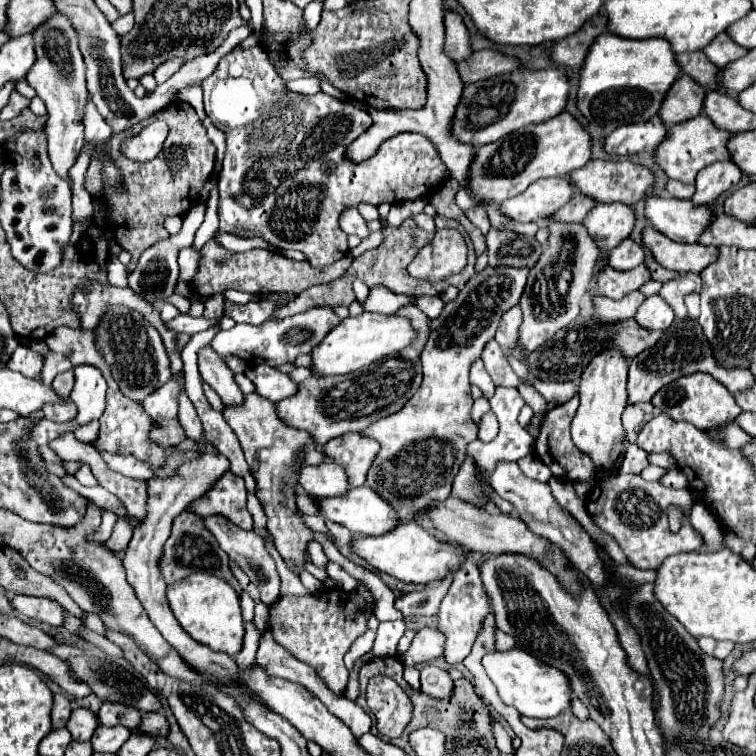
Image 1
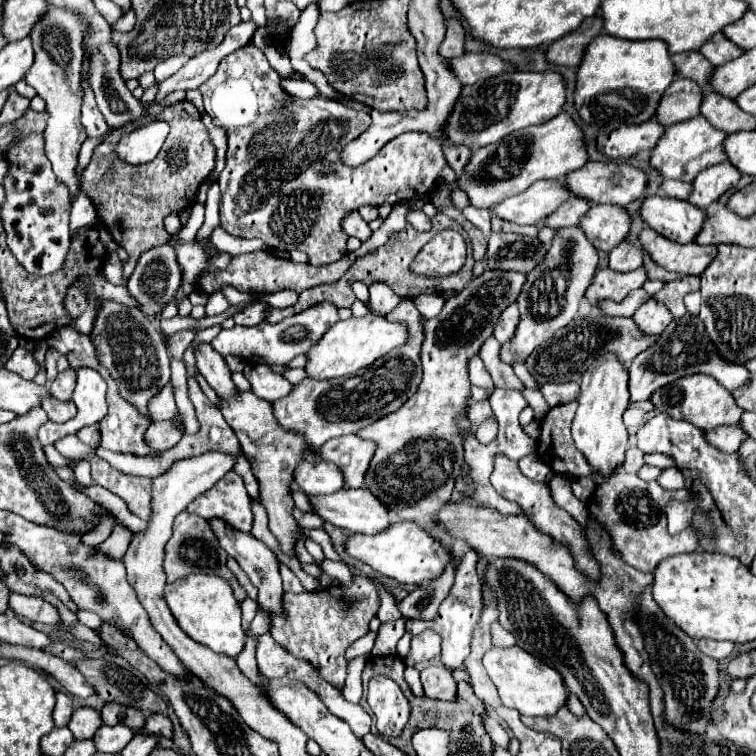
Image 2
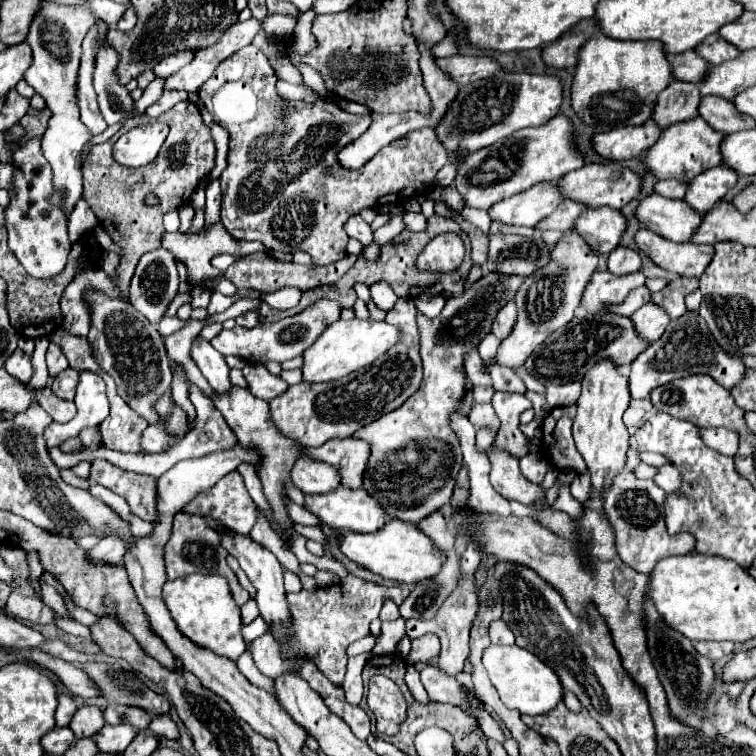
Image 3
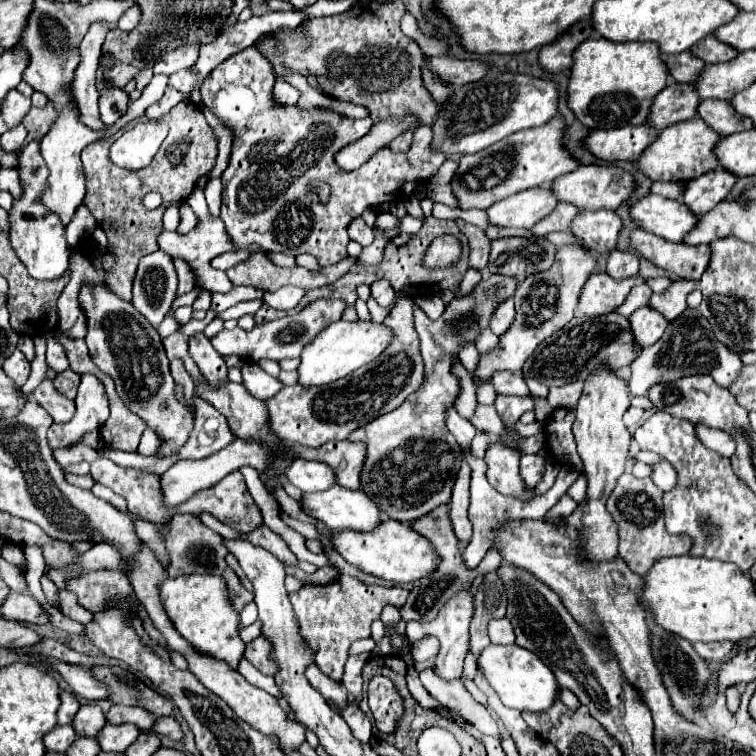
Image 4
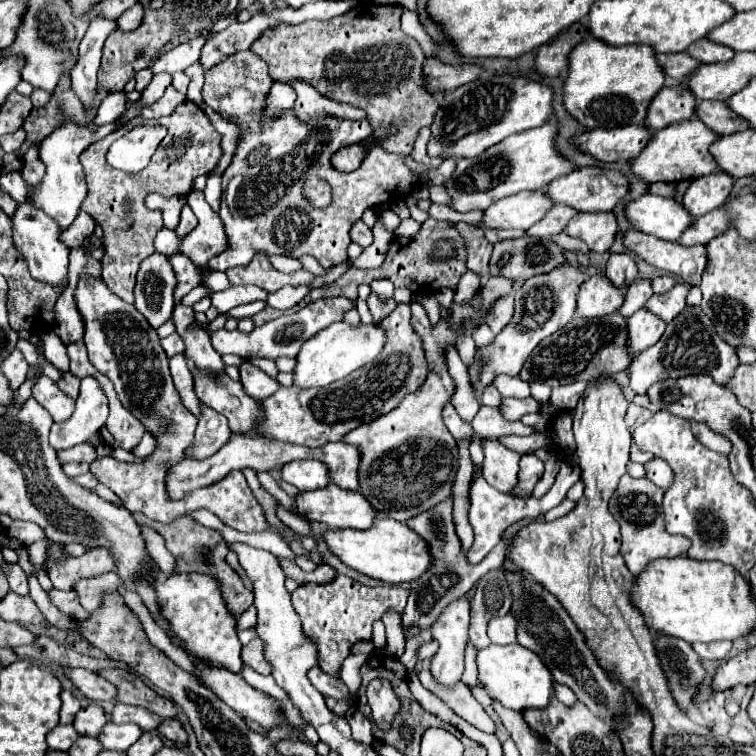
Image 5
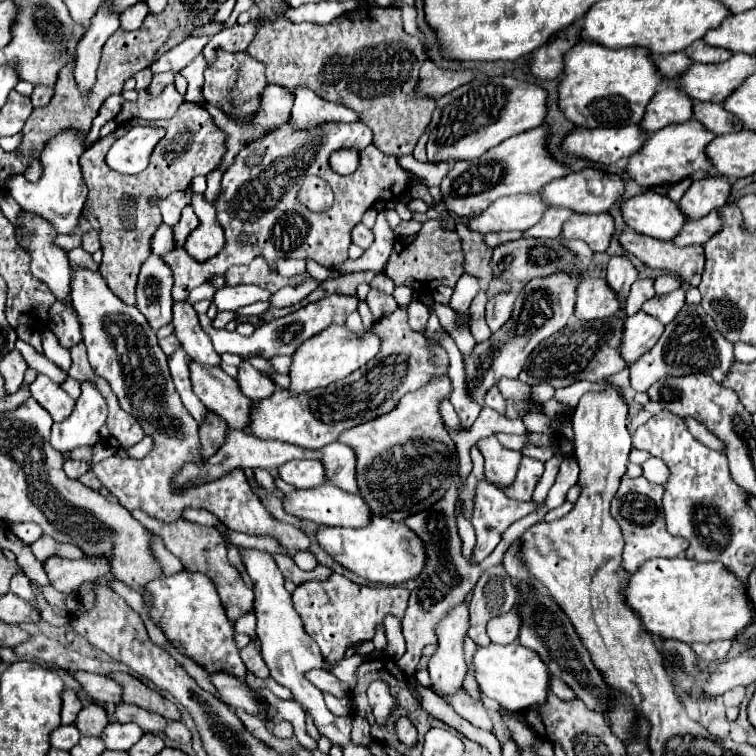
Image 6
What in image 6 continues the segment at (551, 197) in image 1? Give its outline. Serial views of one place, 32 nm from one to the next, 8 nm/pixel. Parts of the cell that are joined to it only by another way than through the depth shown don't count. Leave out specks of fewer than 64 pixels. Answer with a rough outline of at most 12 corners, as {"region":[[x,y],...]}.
{"region":[[538,194],[496,200],[476,232],[528,230],[548,206]]}

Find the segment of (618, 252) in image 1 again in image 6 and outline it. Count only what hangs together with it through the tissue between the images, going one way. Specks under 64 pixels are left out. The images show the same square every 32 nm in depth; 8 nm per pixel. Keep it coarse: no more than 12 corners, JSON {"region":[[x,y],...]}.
{"region":[[626,256],[610,258],[606,280],[622,306],[638,270]]}

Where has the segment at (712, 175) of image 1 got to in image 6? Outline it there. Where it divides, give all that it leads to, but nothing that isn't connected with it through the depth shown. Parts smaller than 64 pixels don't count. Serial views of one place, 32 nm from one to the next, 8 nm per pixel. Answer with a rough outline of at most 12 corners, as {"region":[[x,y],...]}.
{"region":[[694,180],[680,208],[696,220],[728,202],[730,180]]}

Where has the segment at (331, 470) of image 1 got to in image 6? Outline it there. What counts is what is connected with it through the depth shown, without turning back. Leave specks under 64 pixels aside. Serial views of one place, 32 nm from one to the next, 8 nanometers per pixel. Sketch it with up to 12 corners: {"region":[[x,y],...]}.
{"region":[[292,460],[280,478],[298,490],[326,482],[318,460]]}

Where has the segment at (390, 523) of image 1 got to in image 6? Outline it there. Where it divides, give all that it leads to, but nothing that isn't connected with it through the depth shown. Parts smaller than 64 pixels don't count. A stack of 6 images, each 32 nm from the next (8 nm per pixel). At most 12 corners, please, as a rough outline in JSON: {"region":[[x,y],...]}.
{"region":[[330,482],[286,494],[284,510],[324,526],[364,528],[360,494]]}

